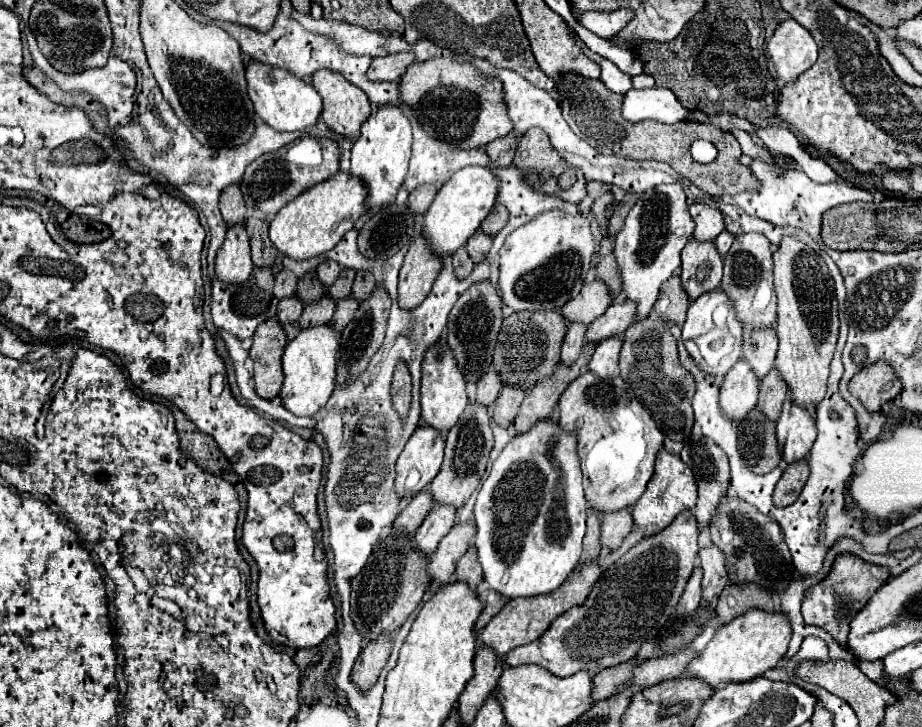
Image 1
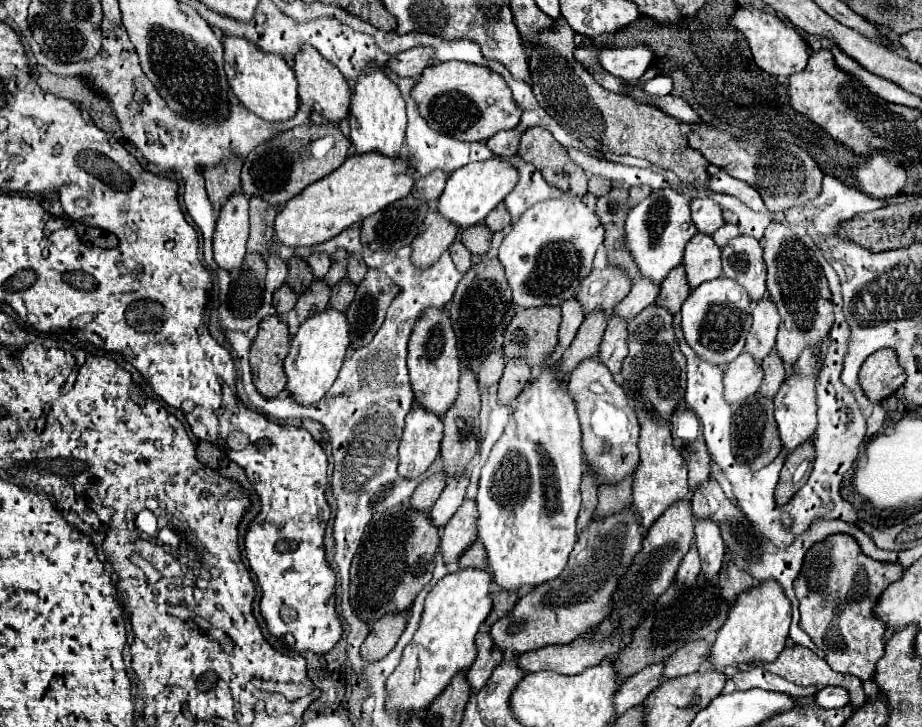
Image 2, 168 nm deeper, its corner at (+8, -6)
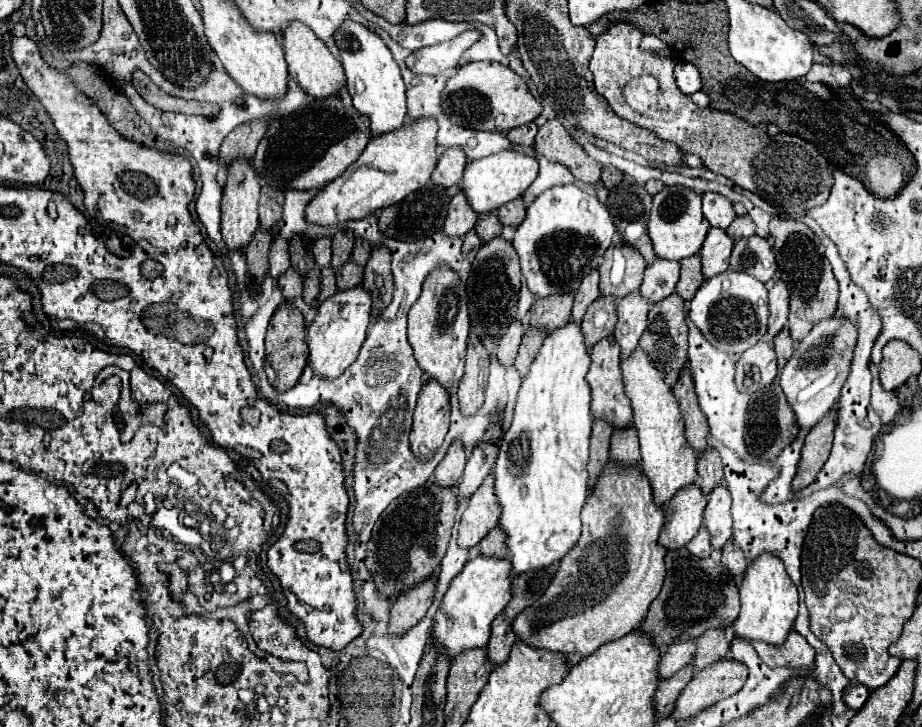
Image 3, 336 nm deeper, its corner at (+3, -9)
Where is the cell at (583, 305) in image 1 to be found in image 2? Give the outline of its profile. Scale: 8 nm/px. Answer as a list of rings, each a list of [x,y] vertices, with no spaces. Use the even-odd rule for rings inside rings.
[[[606,266],[604,270],[592,270],[576,296],[584,314],[602,310],[604,314],[612,314],[614,306],[630,292],[630,278],[624,270],[616,270],[614,266]]]

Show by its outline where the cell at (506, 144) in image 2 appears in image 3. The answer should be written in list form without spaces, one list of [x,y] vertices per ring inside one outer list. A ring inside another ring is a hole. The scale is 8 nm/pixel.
[[[527,123],[527,125],[515,127],[513,131],[507,133],[507,137],[509,137],[511,141],[515,141],[517,145],[533,145],[535,135],[537,135],[537,125],[535,125],[535,123]]]

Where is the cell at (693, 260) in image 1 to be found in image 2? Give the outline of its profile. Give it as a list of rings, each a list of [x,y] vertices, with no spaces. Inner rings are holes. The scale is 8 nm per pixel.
[[[700,232],[688,240],[688,244],[684,248],[682,264],[686,270],[690,290],[696,290],[702,282],[722,276],[720,248],[714,246],[712,236],[706,236]]]

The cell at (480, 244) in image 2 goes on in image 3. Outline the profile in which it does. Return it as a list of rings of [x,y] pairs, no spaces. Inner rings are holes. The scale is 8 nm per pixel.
[[[483,213],[475,225],[477,235],[481,237],[481,241],[489,241],[491,237],[501,235],[501,221],[497,217],[497,213]]]

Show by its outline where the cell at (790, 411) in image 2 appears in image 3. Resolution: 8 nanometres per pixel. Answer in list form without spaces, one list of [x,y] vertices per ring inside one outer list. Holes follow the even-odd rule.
[[[839,315],[819,321],[809,331],[809,335],[801,343],[797,343],[791,359],[779,373],[779,385],[783,387],[787,401],[793,407],[803,429],[811,429],[839,401],[841,387],[849,377],[855,345],[857,325],[851,319]]]

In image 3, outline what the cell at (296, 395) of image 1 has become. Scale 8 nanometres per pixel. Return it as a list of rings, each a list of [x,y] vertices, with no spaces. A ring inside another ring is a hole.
[[[363,285],[337,291],[327,301],[319,305],[319,313],[309,327],[307,343],[309,343],[309,367],[323,377],[339,377],[345,367],[349,367],[367,335],[367,325],[371,319],[371,293],[363,289]]]

